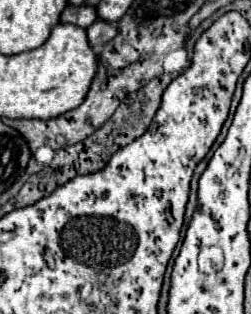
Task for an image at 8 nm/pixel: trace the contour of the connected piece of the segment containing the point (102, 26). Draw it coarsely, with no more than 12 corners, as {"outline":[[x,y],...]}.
{"outline":[[97,19],[87,27],[91,47],[117,35],[115,25]]}

